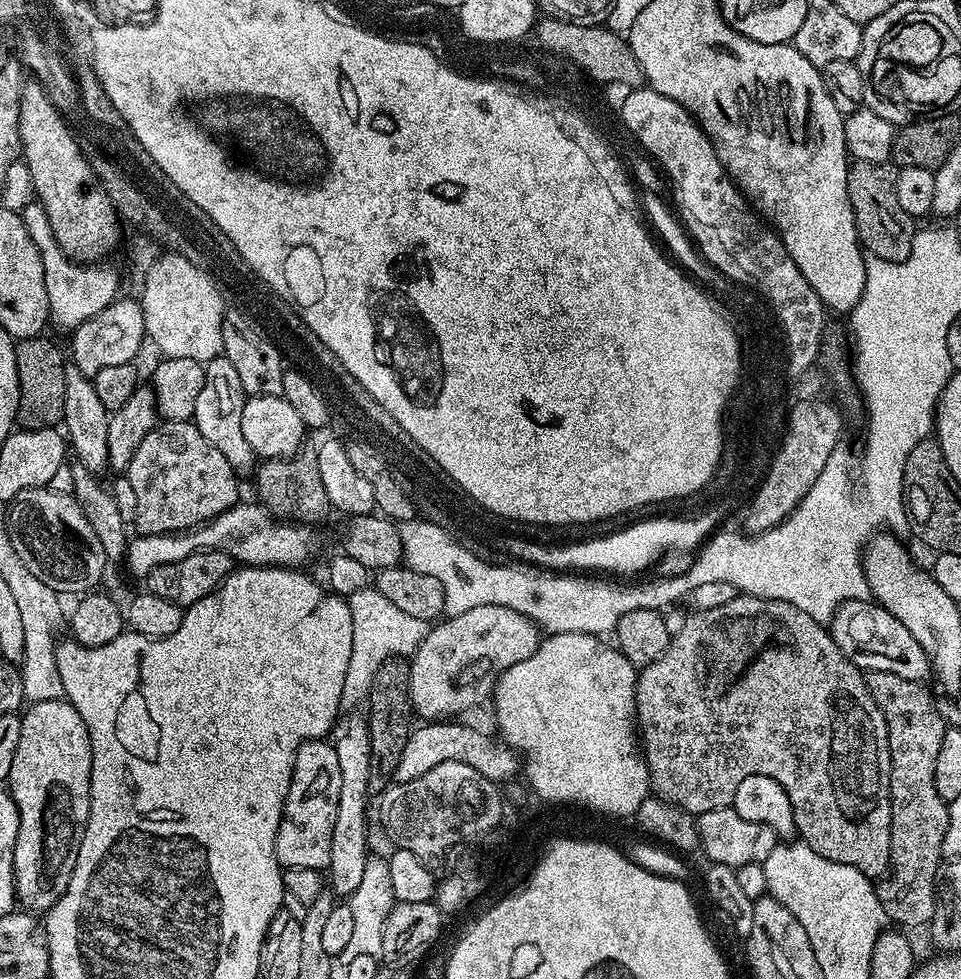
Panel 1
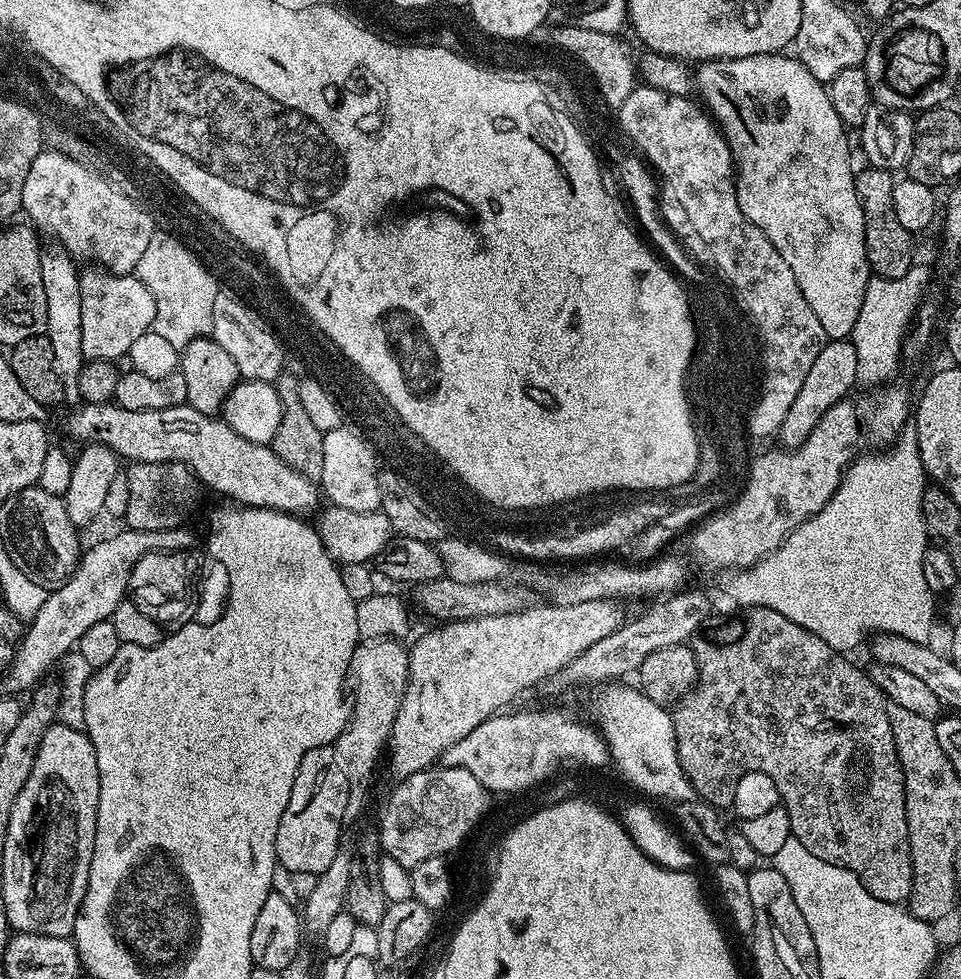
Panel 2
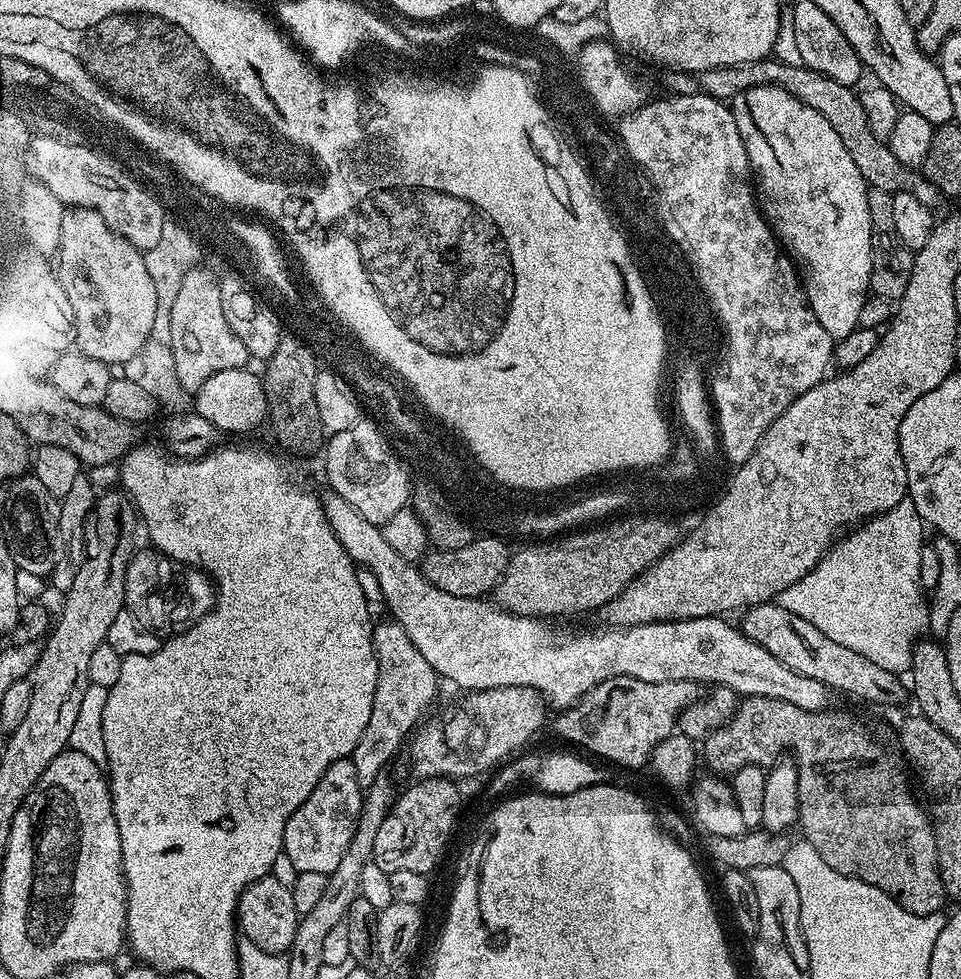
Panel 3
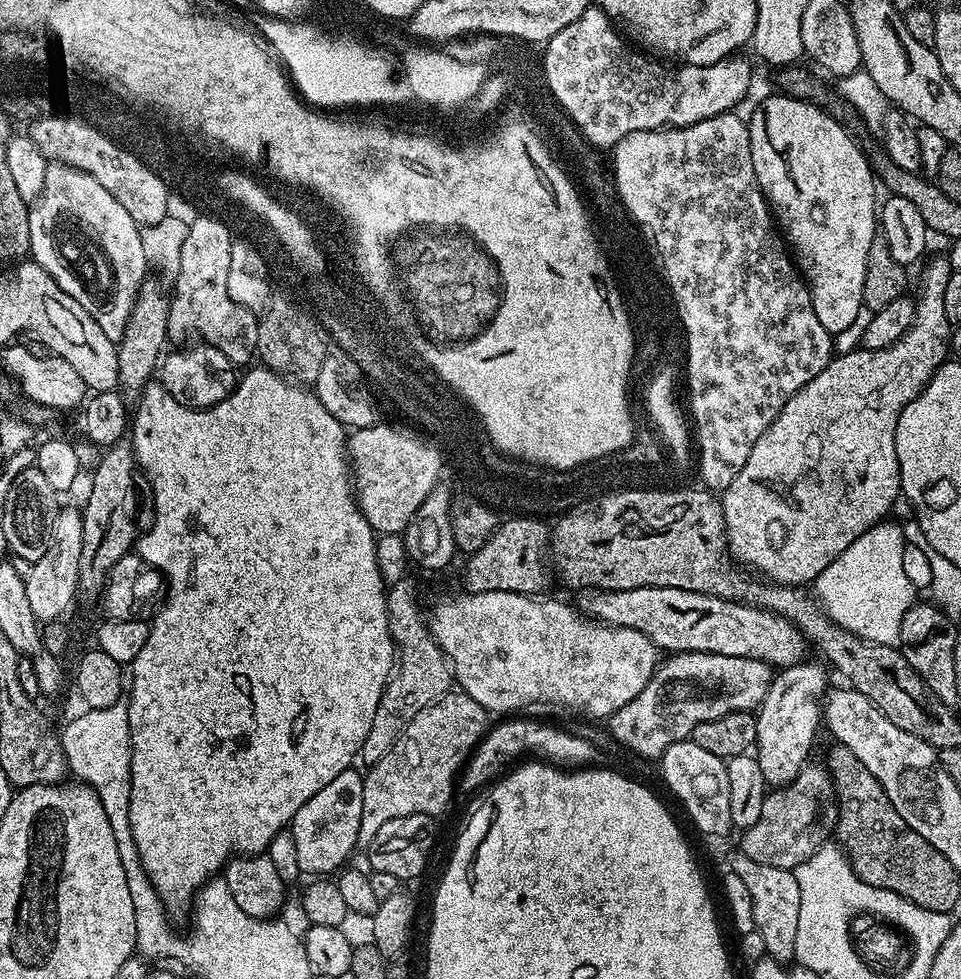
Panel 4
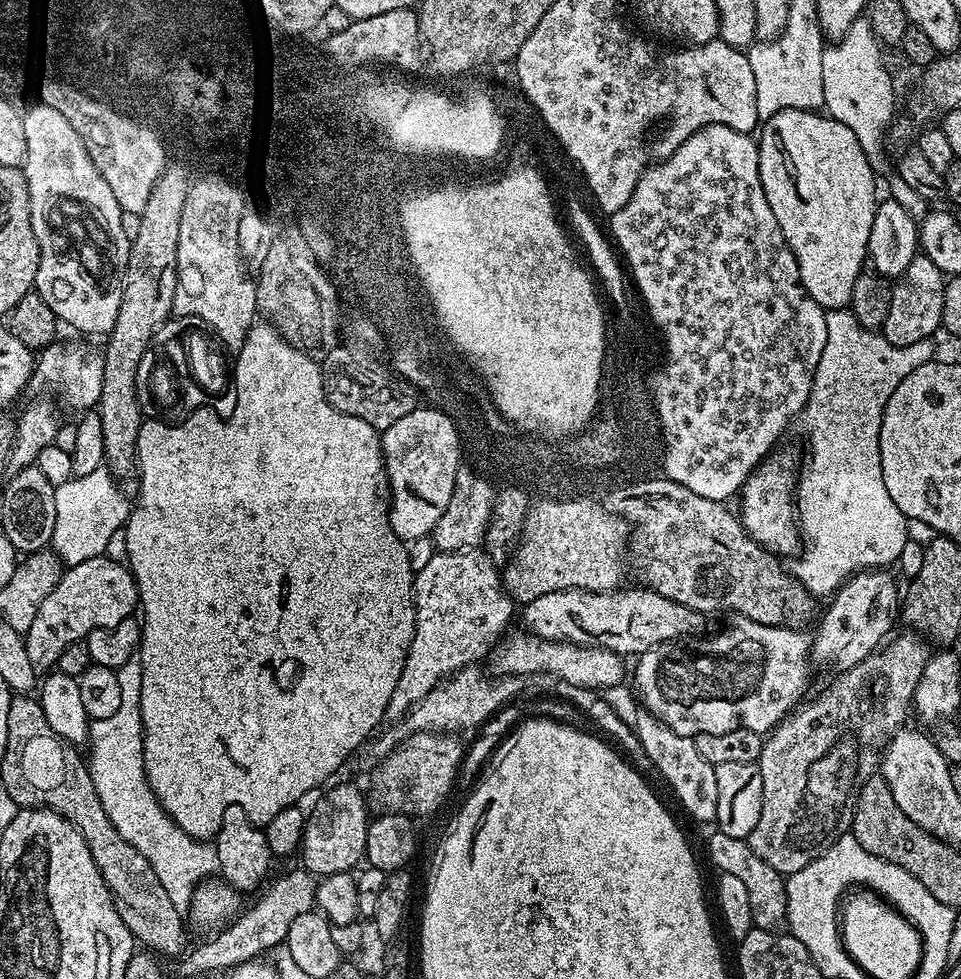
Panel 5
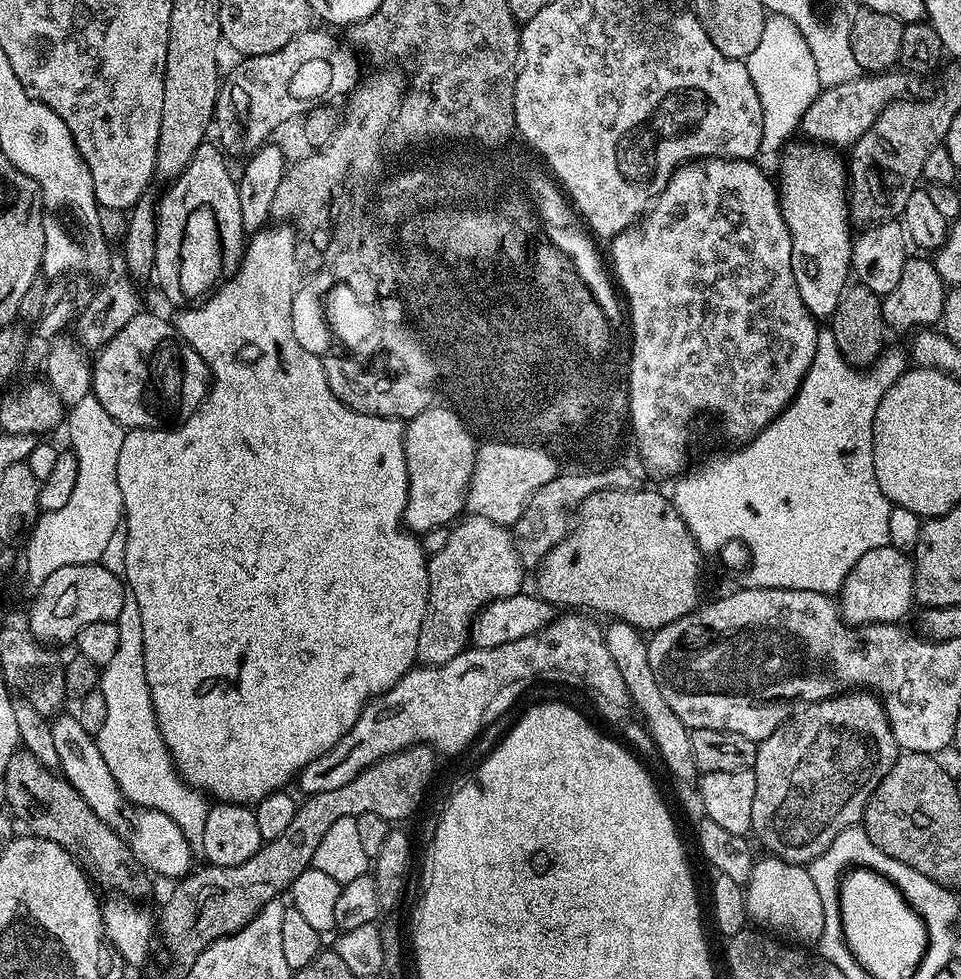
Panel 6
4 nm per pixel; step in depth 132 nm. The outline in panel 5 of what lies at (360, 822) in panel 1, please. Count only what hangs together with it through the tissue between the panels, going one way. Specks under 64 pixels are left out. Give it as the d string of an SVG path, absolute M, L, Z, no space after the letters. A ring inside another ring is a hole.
M479 547L463 552L436 552L421 569L414 572L412 578L412 604L416 608L416 625L410 646L404 653L402 674L398 678L398 686L394 686L394 694L390 694L390 702L386 706L386 717L389 721L403 721L412 707L430 690L434 690L443 680L453 676L461 668L467 668L480 662L480 659L491 653L495 643L509 627L508 619L512 616L514 601L504 591L502 572L497 561L487 551Z

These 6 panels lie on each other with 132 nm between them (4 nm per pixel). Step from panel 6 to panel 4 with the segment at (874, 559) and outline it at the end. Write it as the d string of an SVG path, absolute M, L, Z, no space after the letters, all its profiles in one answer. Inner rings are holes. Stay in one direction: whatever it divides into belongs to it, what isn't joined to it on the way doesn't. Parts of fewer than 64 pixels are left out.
M805 662L779 669L772 677L772 685L768 687L766 698L760 703L760 707L755 713L754 755L758 766L762 766L762 778L769 789L784 788L790 782L794 782L796 775L800 773L805 764L809 763L808 751L811 750L812 743L816 740L816 731L821 731L822 728L822 701L826 695L826 689L829 687L828 676L824 673L825 665L820 664Z

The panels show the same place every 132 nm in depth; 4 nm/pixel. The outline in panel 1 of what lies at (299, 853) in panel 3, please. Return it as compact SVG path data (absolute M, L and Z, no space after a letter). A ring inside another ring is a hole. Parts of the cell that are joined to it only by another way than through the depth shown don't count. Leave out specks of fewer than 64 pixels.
M327 739L323 740L307 740L298 750L298 754L294 758L294 768L292 770L292 781L290 782L290 790L286 794L286 802L284 803L284 813L280 819L278 826L278 834L276 835L276 861L280 863L281 869L293 868L294 866L303 866L309 870L327 870L330 866L330 842L334 838L334 814L338 814L338 794L342 791L342 770L338 767L338 754L335 747Z

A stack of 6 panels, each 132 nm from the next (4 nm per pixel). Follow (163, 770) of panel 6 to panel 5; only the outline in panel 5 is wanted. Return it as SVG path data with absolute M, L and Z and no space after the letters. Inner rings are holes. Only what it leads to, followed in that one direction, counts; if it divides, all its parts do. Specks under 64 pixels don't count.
M139 655L132 656L126 666L116 669L116 677L122 686L122 706L118 706L117 712L110 714L110 718L93 720L88 725L88 739L86 741L86 761L90 778L94 782L94 790L97 792L102 809L114 830L130 844L134 846L146 858L158 881L170 896L170 901L178 909L187 909L192 903L192 892L206 879L215 877L220 871L218 866L218 854L216 845L212 842L195 840L188 836L171 818L166 810L160 807L158 798L150 790L148 779L144 773L144 731L142 730L142 718L140 717L140 691L142 690L142 662Z

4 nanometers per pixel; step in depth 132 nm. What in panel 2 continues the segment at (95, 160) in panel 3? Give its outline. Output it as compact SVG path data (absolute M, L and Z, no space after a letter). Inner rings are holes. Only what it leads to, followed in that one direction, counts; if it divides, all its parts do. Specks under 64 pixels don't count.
M42 150L22 182L20 206L41 233L49 232L77 261L95 262L117 276L127 276L139 266L150 242L151 225L148 216L125 197L126 193L95 169L64 153Z

